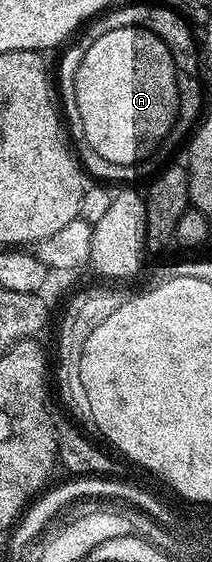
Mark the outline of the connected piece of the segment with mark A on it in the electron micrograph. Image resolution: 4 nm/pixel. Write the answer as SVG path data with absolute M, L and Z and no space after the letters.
M119 28L102 34L102 38L86 50L76 71L78 114L82 118L86 142L90 142L94 154L102 154L106 162L135 165L141 163L143 156L150 155L177 123L176 73L170 50L166 50L153 32L144 28Z

